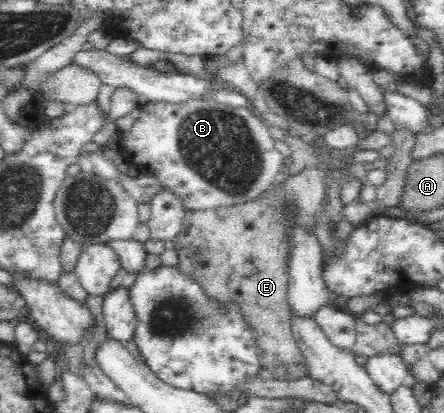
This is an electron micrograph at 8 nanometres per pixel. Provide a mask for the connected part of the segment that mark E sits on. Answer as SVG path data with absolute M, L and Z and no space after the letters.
M317 167L303 169L297 175L283 179L281 183L270 185L263 195L255 200L245 200L241 204L217 208L187 211L180 232L173 237L173 247L178 261L176 266L187 276L199 281L205 294L221 304L237 304L245 323L253 328L256 349L261 355L263 372L267 377L278 381L294 381L308 376L303 352L297 345L291 329L290 305L288 304L289 259L291 259L291 240L289 231L293 227L304 229L316 235L319 213L323 211L327 197L327 173Z

